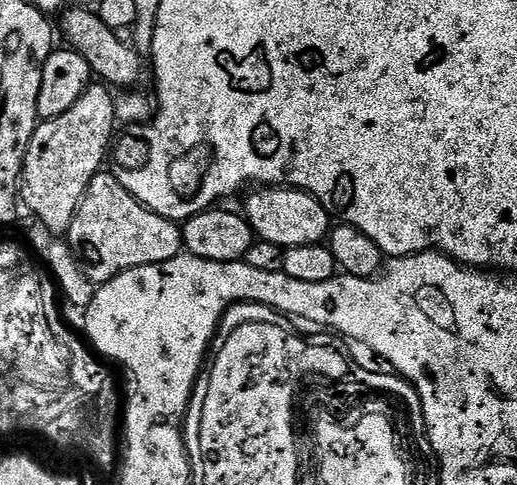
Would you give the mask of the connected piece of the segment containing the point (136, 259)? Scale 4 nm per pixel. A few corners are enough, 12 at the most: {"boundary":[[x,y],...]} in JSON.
{"boundary":[[107,170],[65,240],[96,286],[184,251]]}

